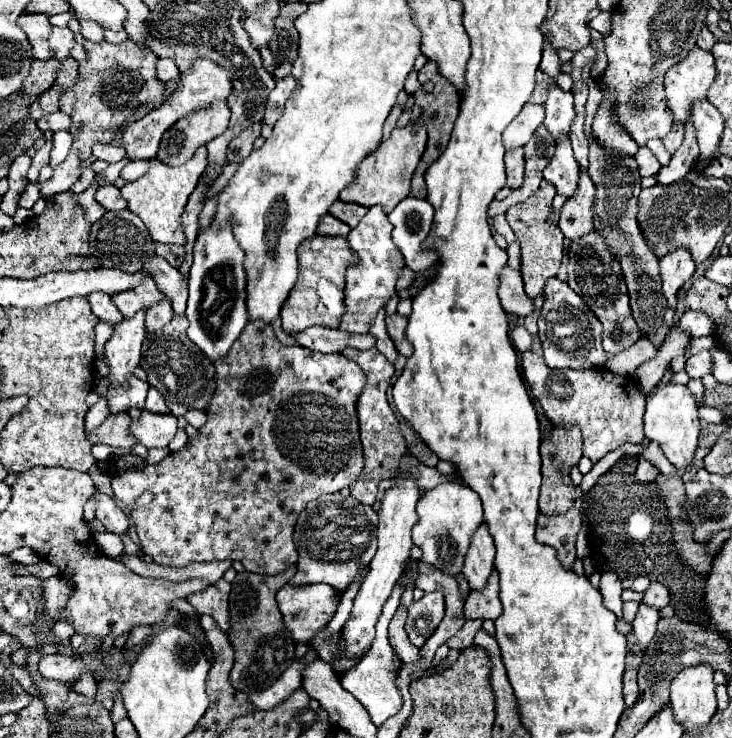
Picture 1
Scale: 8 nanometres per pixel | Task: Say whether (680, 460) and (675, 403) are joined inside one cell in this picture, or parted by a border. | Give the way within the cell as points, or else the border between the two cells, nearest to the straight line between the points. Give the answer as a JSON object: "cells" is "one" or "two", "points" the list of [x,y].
{"cells":"one","points":[[677,432]]}

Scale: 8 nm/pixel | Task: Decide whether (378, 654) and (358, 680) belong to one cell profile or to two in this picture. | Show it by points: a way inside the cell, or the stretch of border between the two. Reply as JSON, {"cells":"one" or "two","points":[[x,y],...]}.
{"cells":"one","points":[[366,668]]}

